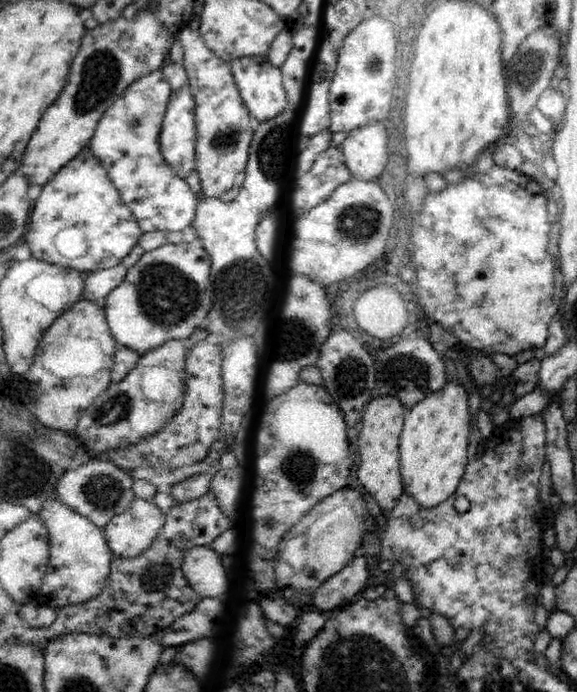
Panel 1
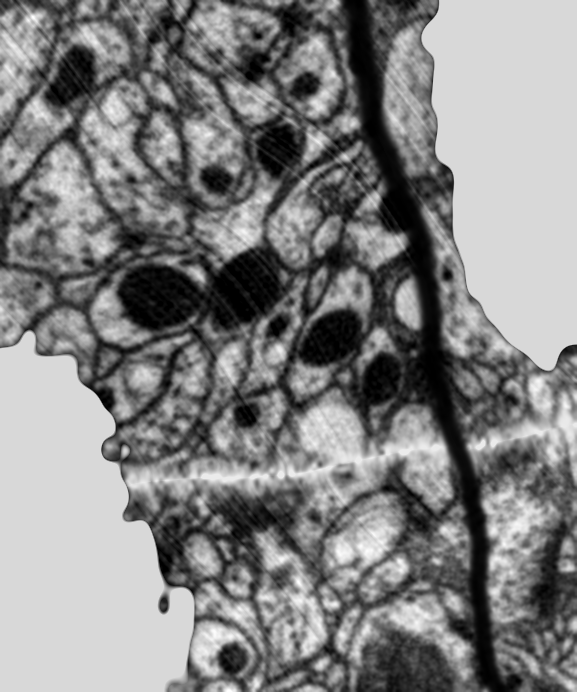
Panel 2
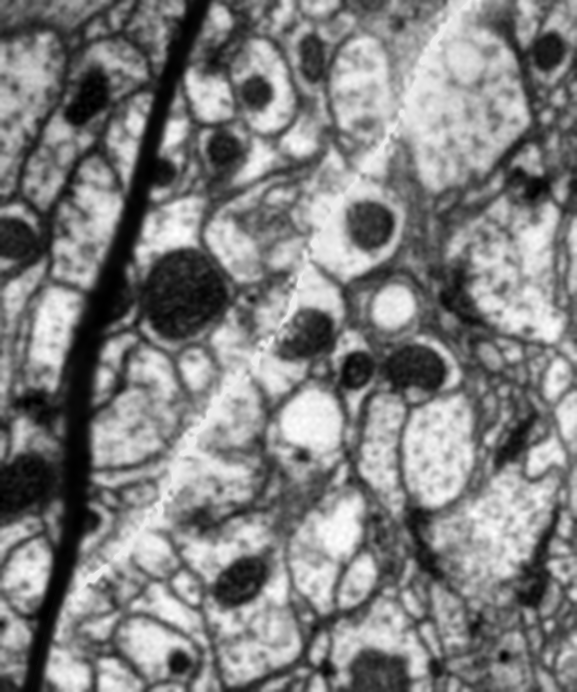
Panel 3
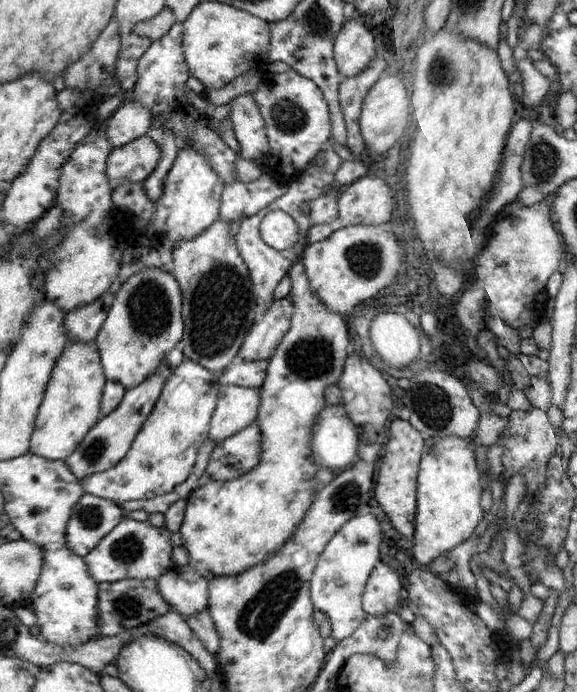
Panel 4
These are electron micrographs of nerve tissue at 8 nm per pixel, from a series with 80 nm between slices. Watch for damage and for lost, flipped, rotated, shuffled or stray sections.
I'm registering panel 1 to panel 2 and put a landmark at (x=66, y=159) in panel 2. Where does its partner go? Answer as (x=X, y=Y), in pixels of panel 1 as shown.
(x=91, y=165)

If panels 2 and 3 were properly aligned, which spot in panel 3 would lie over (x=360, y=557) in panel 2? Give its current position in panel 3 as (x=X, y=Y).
(x=331, y=558)

